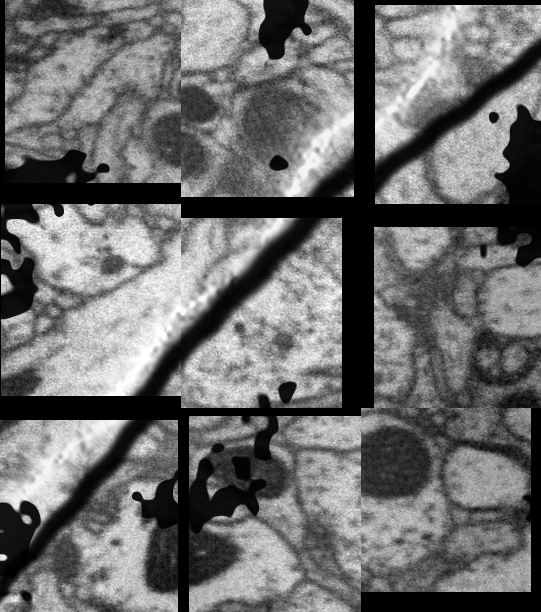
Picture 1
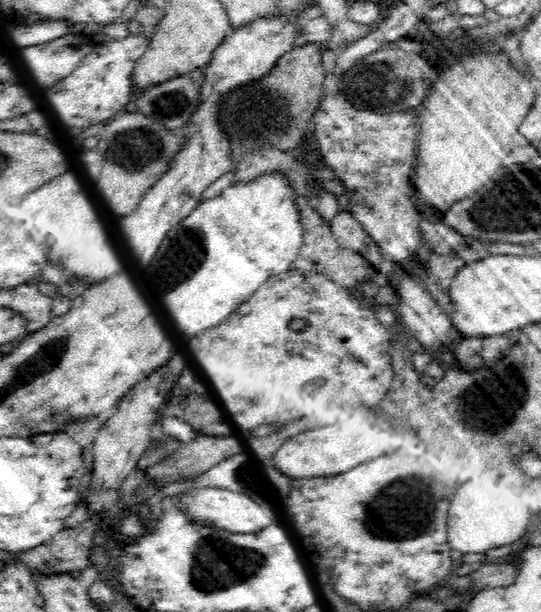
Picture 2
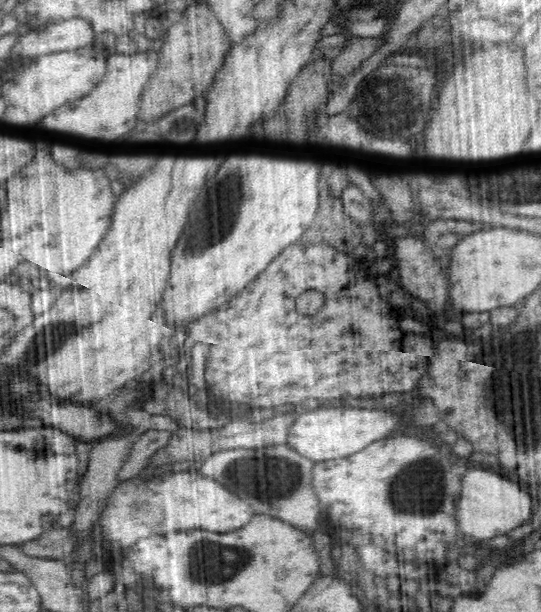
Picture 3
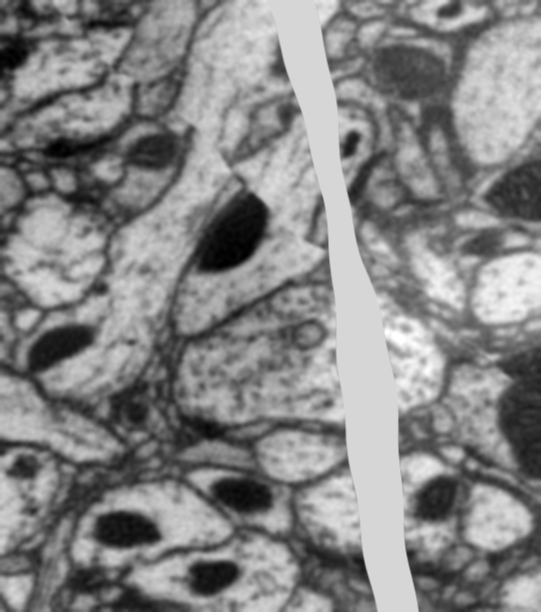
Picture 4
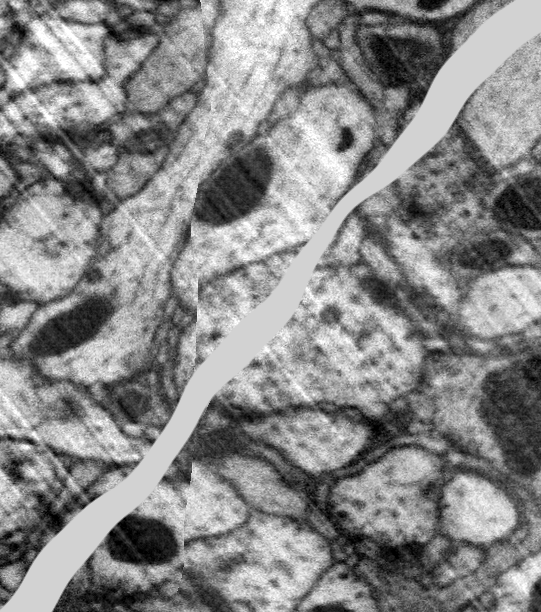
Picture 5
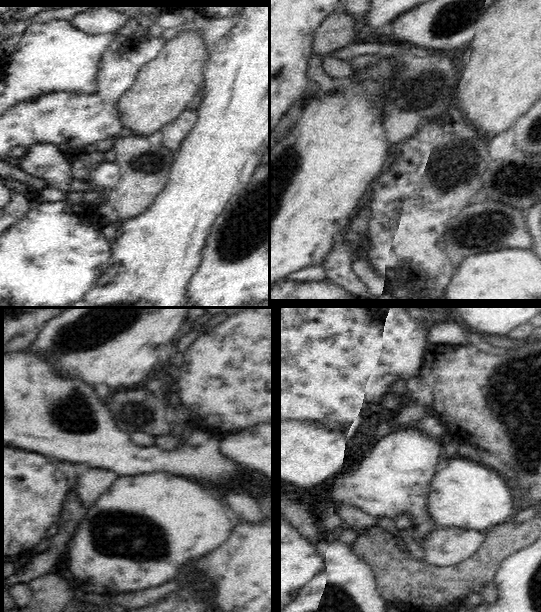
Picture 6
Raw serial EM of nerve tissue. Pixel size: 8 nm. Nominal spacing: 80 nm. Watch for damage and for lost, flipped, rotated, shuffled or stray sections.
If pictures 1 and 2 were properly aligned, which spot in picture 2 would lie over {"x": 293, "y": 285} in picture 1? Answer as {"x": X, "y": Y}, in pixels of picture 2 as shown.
{"x": 300, "y": 302}

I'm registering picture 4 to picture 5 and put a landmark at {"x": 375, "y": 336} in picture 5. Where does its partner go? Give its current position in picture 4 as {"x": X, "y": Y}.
{"x": 399, "y": 345}

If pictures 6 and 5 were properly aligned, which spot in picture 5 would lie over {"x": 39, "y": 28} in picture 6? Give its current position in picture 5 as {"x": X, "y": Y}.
{"x": 37, "y": 12}

